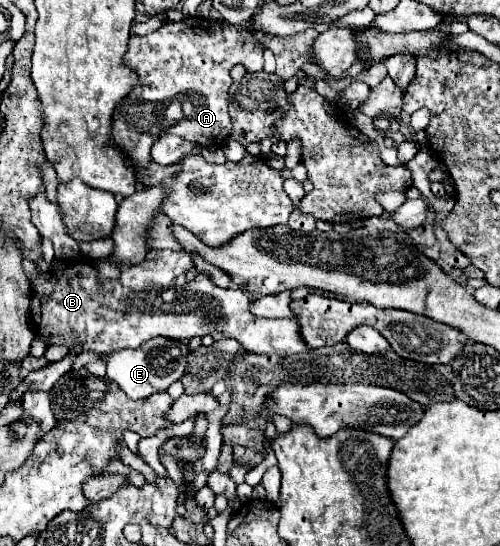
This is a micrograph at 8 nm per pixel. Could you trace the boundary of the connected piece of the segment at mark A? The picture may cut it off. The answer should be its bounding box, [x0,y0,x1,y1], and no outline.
[113,17,263,167]

